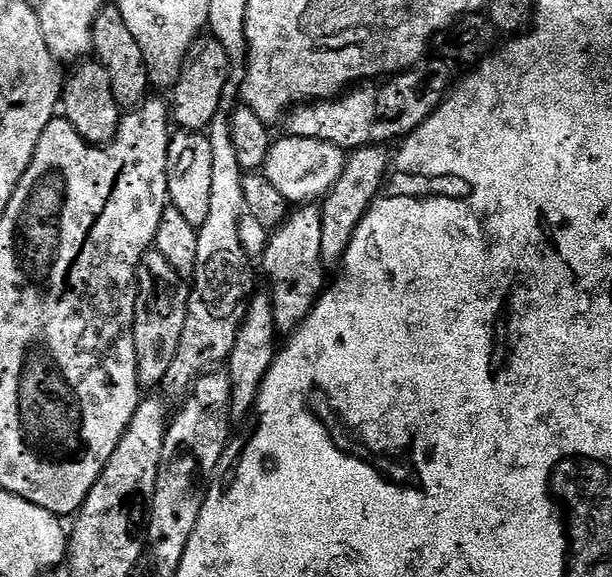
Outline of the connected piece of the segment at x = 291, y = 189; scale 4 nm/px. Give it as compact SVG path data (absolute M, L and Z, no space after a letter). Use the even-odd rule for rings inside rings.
M287 134L281 136L281 140L279 137L273 143L262 172L282 197L288 200L289 205L308 206L323 201L338 178L342 178L345 149L318 138L298 138Z

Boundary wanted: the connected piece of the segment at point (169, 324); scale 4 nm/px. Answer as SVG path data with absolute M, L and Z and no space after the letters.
M149 250L136 269L136 317L134 318L134 350L138 362L138 378L144 390L156 390L163 385L166 374L178 354L182 330L186 330L188 294L186 281L155 250Z

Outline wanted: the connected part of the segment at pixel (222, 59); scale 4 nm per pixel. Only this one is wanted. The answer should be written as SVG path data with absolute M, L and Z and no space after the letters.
M205 34L192 43L184 69L170 92L170 116L175 123L176 120L180 123L179 127L183 131L204 132L212 127L233 67L232 59L226 50L222 50L222 42L215 40L211 34Z

